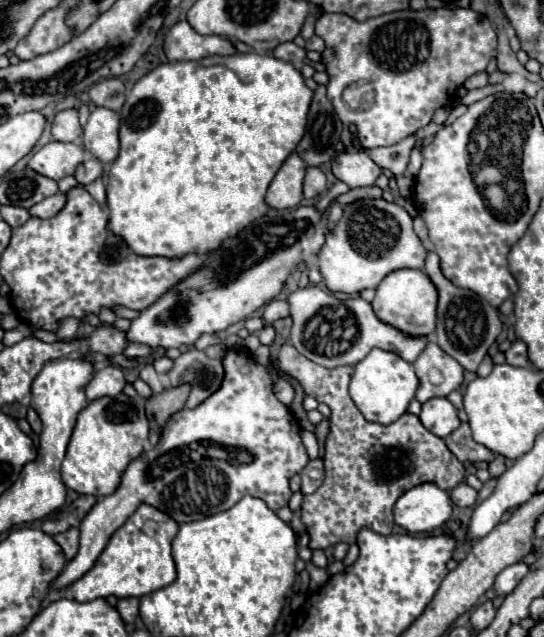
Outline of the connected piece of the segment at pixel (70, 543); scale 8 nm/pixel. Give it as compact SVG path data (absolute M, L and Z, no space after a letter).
M70 528L68 532L62 532L62 534L56 534L56 536L54 536L54 542L60 544L60 548L62 548L62 552L64 552L64 556L66 556L68 562L70 562L70 560L76 556L76 552L78 552L78 536L80 536L78 528Z

